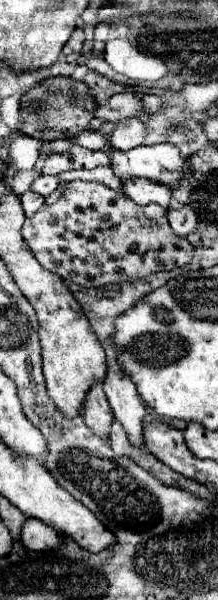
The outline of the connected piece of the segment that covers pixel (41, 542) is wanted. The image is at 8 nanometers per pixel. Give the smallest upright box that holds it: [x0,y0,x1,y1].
[20,518,60,550]

